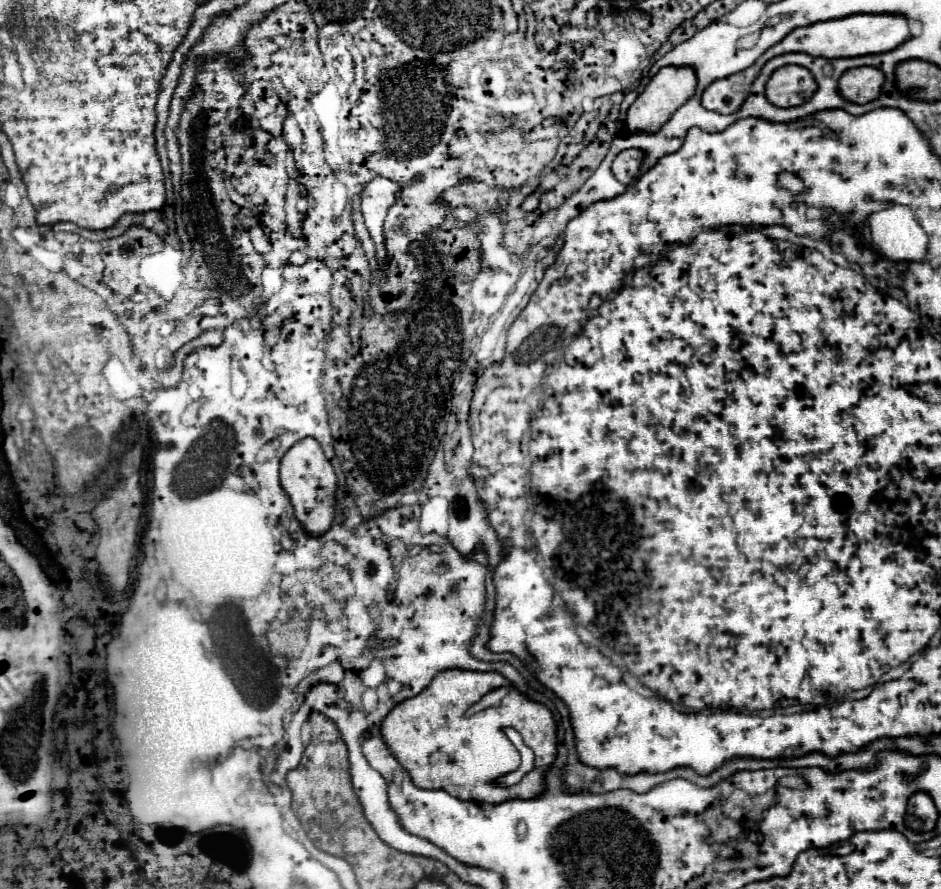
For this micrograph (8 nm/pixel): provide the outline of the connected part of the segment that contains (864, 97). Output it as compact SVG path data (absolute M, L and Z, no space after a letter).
M862 66L846 70L838 80L838 92L844 100L854 104L866 104L880 96L884 74L878 68Z

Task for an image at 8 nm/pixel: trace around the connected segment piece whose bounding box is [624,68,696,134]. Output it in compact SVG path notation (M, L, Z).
M662 68L644 88L644 92L634 100L634 104L628 108L624 122L626 128L630 132L646 132L646 134L658 132L676 112L676 108L680 108L680 104L684 104L684 100L688 100L694 94L694 90L696 90L696 76L692 68Z

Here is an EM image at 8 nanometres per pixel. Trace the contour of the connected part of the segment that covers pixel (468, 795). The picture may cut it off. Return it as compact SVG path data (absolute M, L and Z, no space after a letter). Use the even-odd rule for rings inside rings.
M444 670L430 682L428 688L424 688L424 692L420 692L418 696L412 696L412 698L394 706L394 710L382 722L382 738L388 746L388 750L400 762L400 766L410 774L412 782L418 788L446 790L448 794L452 794L460 800L490 802L490 804L498 804L498 802L512 800L512 798L528 800L528 798L538 796L542 792L544 774L546 774L546 770L550 768L550 764L554 762L554 756L556 756L556 726L554 726L554 718L552 718L552 714L546 706L542 706L538 702L532 702L532 700L524 698L520 692L516 692L516 688L510 688L510 692L506 694L506 698L502 700L502 704L498 708L490 708L486 712L480 712L480 714L474 714L474 716L468 716L468 718L464 716L466 710L472 704L476 704L484 694L488 694L492 690L498 690L506 684L508 684L508 680L498 672ZM504 728L518 730L524 738L524 744L530 746L534 756L536 756L534 770L528 772L514 786L498 786L496 784L496 780L500 776L506 776L520 766L520 752L508 740L508 736L504 734Z

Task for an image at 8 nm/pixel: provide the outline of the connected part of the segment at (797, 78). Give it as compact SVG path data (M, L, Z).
M782 66L766 82L766 98L778 108L804 104L816 90L816 80L802 66Z

